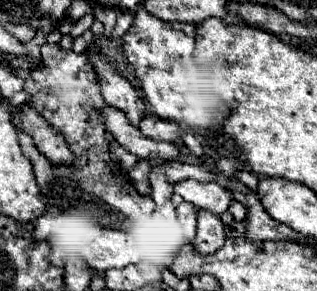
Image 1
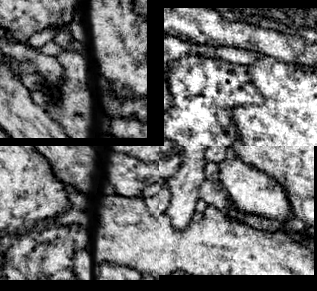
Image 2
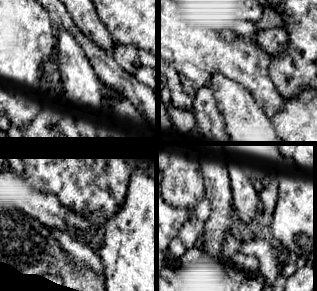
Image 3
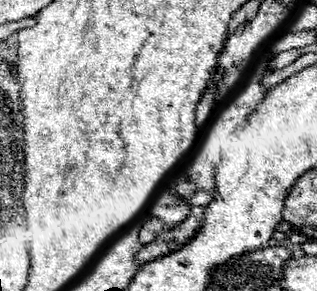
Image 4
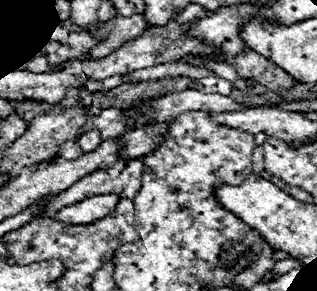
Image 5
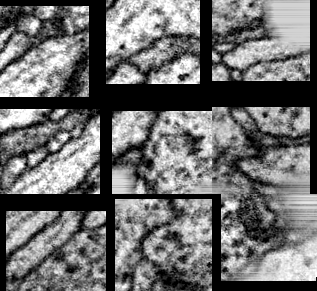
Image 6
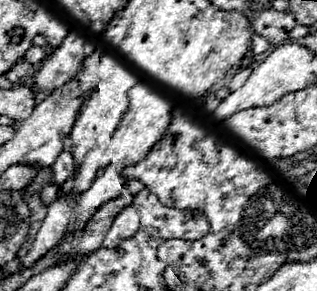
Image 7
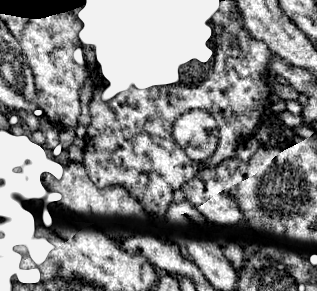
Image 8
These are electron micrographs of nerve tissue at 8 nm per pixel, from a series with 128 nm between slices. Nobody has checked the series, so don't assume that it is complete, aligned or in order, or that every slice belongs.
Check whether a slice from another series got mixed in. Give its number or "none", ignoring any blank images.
4

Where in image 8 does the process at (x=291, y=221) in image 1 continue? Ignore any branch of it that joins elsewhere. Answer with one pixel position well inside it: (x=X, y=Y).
(x=220, y=209)

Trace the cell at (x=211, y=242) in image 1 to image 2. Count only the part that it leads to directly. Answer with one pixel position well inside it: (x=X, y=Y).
(x=204, y=88)

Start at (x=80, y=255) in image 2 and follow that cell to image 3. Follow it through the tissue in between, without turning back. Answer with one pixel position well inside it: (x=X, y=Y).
(x=273, y=39)

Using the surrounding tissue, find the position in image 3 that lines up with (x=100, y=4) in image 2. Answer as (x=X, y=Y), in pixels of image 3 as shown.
(x=145, y=263)

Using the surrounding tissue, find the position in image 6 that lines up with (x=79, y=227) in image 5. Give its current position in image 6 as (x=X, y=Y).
(x=92, y=236)

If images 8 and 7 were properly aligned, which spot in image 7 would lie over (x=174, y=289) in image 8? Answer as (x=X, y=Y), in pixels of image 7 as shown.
(x=13, y=122)

